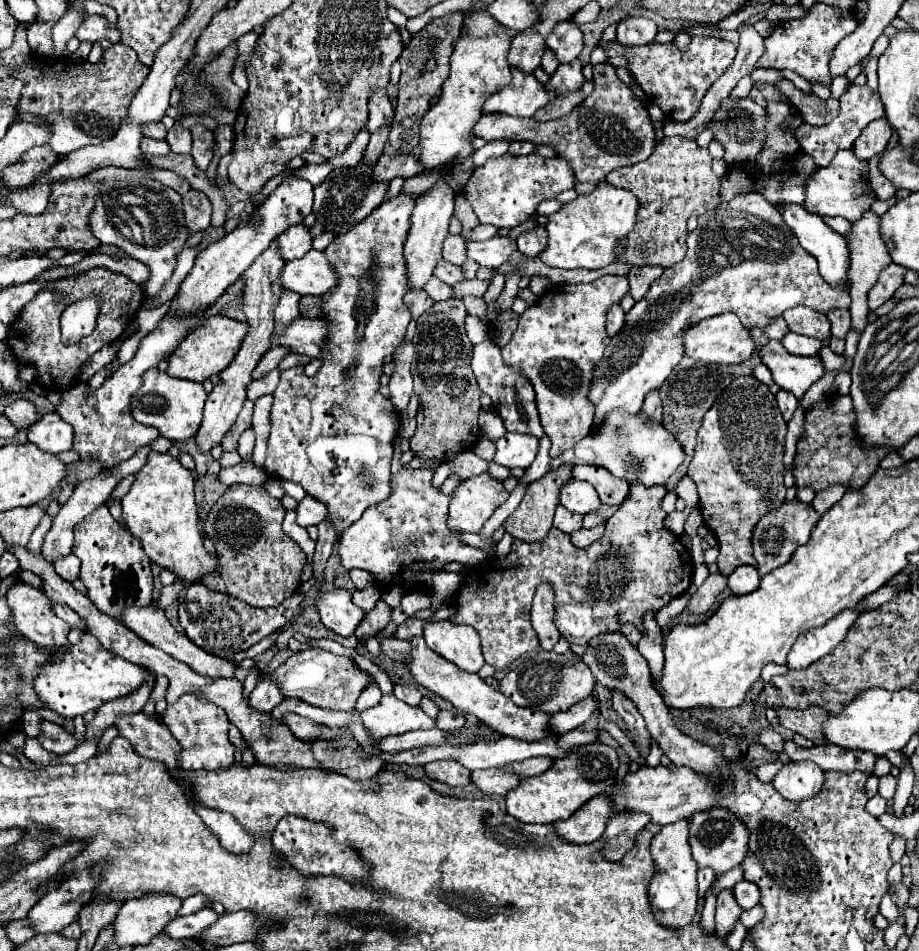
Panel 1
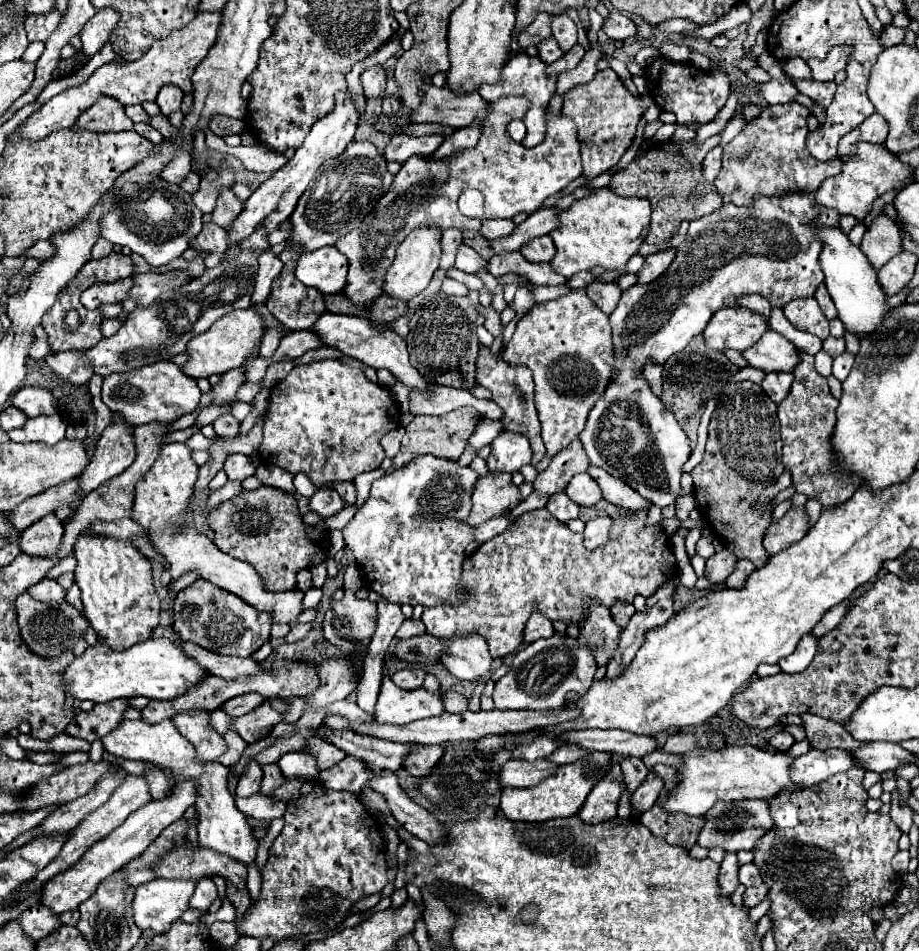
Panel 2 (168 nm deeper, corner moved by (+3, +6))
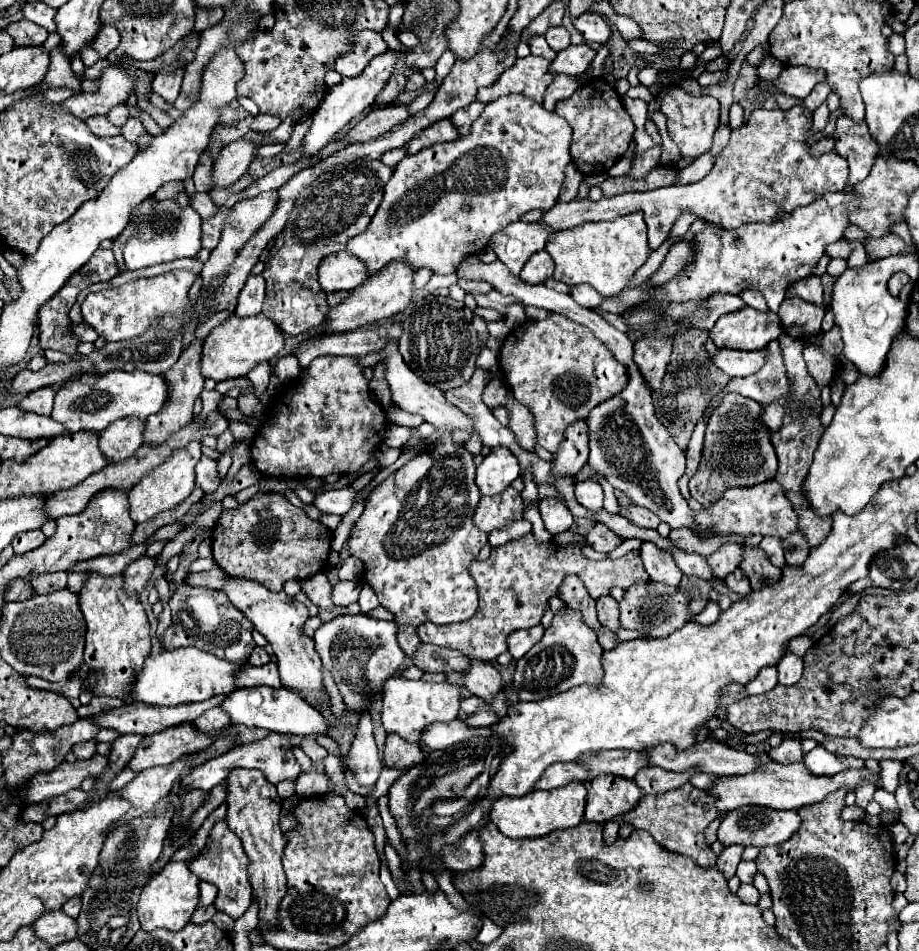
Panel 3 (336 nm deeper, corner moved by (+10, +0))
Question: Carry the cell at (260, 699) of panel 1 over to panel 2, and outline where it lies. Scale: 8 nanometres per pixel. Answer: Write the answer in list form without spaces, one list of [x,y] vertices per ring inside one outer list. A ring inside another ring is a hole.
[[[242,694],[238,698],[232,698],[228,700],[222,710],[228,714],[228,716],[242,716],[242,714],[248,714],[250,710],[254,710],[256,706],[262,704],[262,696],[260,694]]]

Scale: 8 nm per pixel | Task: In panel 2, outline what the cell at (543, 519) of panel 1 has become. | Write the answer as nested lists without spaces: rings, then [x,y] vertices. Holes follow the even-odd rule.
[[[576,436],[574,442],[570,442],[570,446],[566,446],[566,450],[560,450],[550,466],[538,474],[534,488],[542,494],[556,494],[562,492],[566,488],[566,484],[570,482],[572,476],[586,472],[590,466],[584,446],[580,442],[580,438]]]

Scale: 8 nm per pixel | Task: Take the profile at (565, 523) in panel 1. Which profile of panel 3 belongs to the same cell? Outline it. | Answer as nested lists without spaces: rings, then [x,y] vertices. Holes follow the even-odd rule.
[[[543,498],[539,504],[539,510],[541,510],[541,518],[545,522],[545,528],[553,536],[569,530],[569,526],[573,524],[573,516],[571,516],[569,508],[563,502],[559,502],[557,498]]]

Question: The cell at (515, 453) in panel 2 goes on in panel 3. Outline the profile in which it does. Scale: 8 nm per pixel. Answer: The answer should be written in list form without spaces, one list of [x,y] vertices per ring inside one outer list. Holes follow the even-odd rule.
[[[493,448],[477,466],[477,486],[483,496],[495,496],[503,492],[521,474],[519,462],[509,448]]]

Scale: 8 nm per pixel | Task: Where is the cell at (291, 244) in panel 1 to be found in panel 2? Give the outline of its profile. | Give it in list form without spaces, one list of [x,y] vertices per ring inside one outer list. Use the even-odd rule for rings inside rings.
[[[270,250],[260,254],[258,258],[258,274],[256,274],[256,284],[254,284],[254,294],[252,294],[252,306],[262,306],[270,294],[270,284],[272,280],[280,274],[282,262],[278,256],[274,256]]]

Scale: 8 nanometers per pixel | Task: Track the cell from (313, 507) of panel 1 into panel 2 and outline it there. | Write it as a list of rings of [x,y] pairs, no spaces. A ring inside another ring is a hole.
[[[318,488],[316,494],[310,498],[312,512],[318,512],[322,518],[328,518],[344,508],[342,496],[332,488]]]

